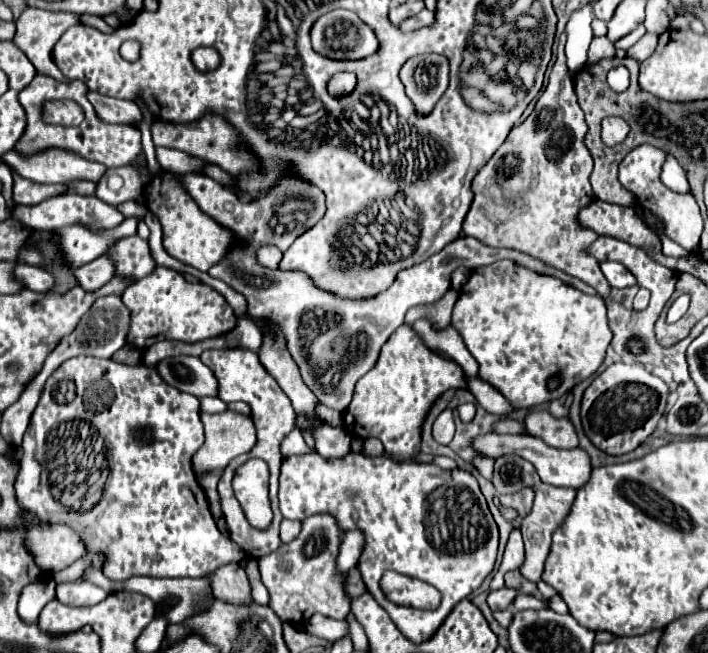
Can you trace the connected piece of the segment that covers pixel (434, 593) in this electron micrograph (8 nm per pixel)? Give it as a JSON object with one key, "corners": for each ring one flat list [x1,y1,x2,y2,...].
{"corners":[[387,571,383,575,381,589,387,599,397,605,407,605,415,609,437,609,441,603,441,593,433,585,401,575,397,571]]}

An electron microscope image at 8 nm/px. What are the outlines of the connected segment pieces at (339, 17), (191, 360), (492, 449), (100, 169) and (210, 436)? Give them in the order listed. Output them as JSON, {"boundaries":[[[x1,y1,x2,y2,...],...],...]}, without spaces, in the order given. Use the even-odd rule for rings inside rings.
{"boundaries":[[[347,9,321,15,311,29,313,49,331,59,361,59,375,51,373,31]],[[173,357,165,359,157,365,161,377,175,385,177,389,191,393,195,397,217,397,219,395,219,383,211,369,203,365,199,357]],[[489,433,489,435,479,435,473,443,481,453,485,453,487,457,499,457,499,455,505,455,505,453,517,453,521,455,523,459,531,461,541,477,543,483,549,483,549,485,555,485,555,487,573,487,573,489,579,489,581,485,585,485,591,477,591,461,589,461,589,455,583,451,583,449,571,449,571,451,565,451,565,449,555,449,555,447,549,447,545,445,541,439,535,439,535,437,527,437,527,435,499,435,499,433]],[[47,149,27,159,11,151,3,155,3,161,9,163,19,175,35,183,65,183,73,180,98,182,107,170,103,164,81,159,79,155,61,149]],[[244,402,230,403,228,407,233,411,225,411,225,413,217,413,217,415,207,415,207,413,201,415,201,421,205,425,205,443,193,455,193,469,195,469,195,473,207,471,207,469,211,471,213,463,215,463,215,469,223,471,229,465,231,459,251,451,254,447,257,441,256,428,251,417,245,417,245,415,251,415,251,409],[241,413,245,413,245,415,241,415]]]}

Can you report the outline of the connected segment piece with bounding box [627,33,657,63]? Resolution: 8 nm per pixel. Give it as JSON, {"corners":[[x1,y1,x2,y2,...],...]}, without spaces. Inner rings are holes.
{"corners":[[645,33,633,47,627,49,627,55,629,55,631,59,637,59,637,61,641,63,641,61,645,61,645,59,653,53,655,45,657,45,657,35]]}

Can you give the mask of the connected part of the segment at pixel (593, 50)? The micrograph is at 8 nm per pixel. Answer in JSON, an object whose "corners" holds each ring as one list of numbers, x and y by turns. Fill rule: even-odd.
{"corners":[[607,36,594,37,588,50,587,65,594,64,604,58,614,57,616,50,614,43,607,39]]}

